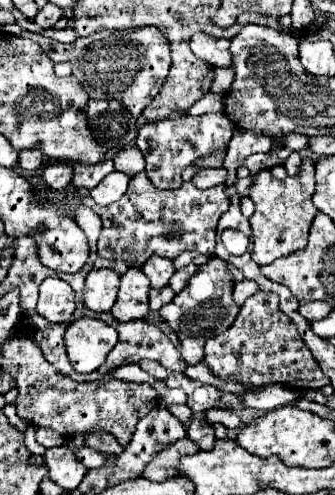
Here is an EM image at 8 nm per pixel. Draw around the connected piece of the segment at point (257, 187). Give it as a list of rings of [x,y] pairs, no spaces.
[[[304,160],[300,176],[288,176],[284,180],[276,180],[268,170],[258,172],[254,186],[250,188],[248,196],[252,198],[256,212],[250,218],[254,246],[252,246],[252,260],[258,266],[270,264],[276,258],[288,256],[296,250],[302,250],[308,242],[308,230],[318,214],[312,204],[312,162]]]

